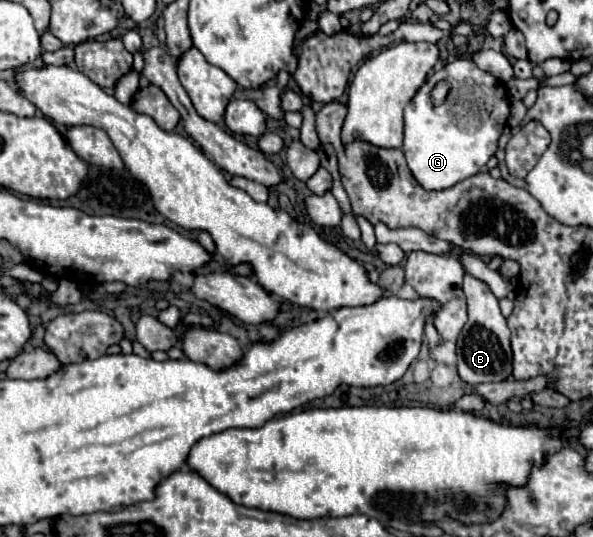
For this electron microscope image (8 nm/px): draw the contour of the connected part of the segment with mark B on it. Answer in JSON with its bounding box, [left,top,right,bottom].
[457,275,513,385]

